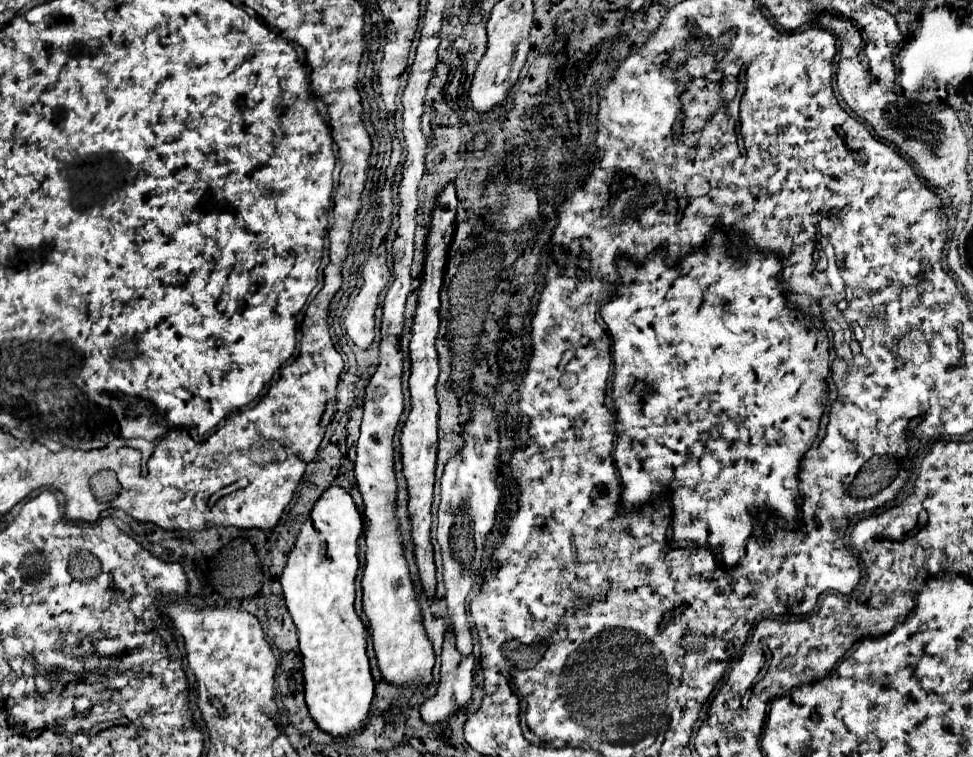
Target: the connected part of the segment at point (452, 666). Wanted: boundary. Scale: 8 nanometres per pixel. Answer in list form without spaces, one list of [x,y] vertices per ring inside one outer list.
[[[454,632],[444,634],[440,684],[432,698],[420,706],[422,720],[428,724],[448,720],[458,708],[470,702],[472,696],[472,676],[474,676],[474,654],[460,656],[456,650]]]

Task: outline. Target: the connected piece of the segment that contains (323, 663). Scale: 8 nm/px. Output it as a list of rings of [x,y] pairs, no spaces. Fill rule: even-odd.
[[[330,486],[306,520],[280,578],[286,606],[300,636],[306,704],[314,722],[332,736],[360,732],[374,698],[374,680],[366,656],[368,632],[354,610],[354,578],[358,570],[356,540],[360,534],[362,516],[352,496],[340,486]],[[322,544],[328,546],[326,558],[330,562],[320,554]]]

